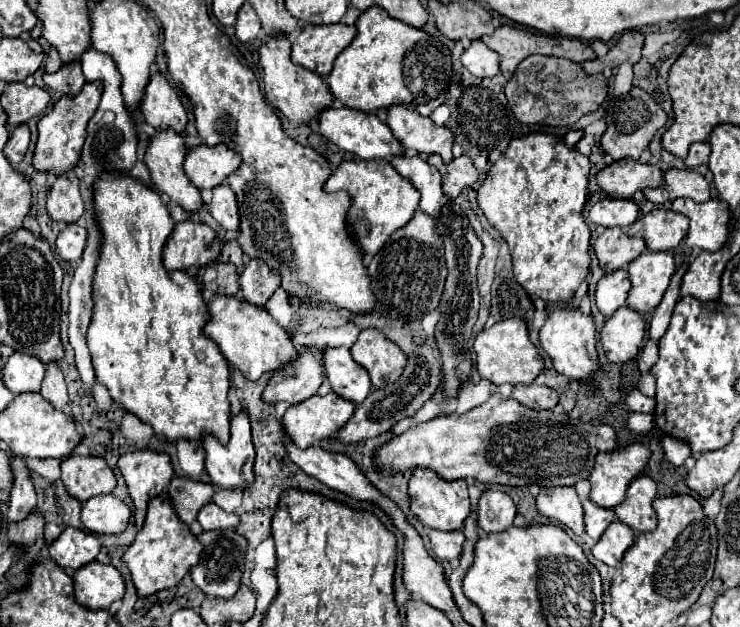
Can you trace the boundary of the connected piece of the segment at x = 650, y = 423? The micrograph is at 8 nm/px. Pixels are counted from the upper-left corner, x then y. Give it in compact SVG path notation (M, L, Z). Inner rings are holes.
M632 413L628 419L628 427L634 433L644 433L650 431L654 427L654 417L652 415L644 415L644 413Z

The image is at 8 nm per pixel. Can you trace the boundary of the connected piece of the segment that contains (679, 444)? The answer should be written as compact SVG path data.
M666 435L662 439L662 445L664 445L664 451L666 451L666 459L676 467L682 467L684 461L692 455L692 451L688 449L686 441L676 441L676 437Z

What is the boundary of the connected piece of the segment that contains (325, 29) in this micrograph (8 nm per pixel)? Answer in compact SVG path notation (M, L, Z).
M306 25L292 43L292 61L324 77L332 71L334 59L352 43L354 35L354 25Z

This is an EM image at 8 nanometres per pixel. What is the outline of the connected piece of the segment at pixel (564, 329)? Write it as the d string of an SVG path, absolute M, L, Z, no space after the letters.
M556 309L540 329L540 345L550 355L554 369L574 381L586 381L598 371L594 317L584 315L578 309Z

